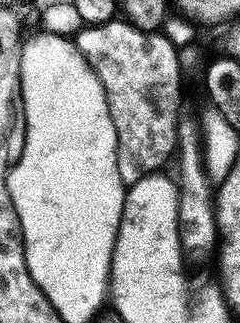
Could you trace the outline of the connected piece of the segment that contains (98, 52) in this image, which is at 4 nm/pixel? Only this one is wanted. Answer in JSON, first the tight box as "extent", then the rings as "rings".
{"extent":[74,20,180,187],"rings":[[[113,20],[101,26],[84,26],[81,34],[74,38],[76,49],[88,61],[88,67],[102,84],[110,120],[114,120],[116,133],[116,159],[118,176],[125,187],[155,174],[169,165],[176,151],[176,90],[180,82],[180,58],[178,48],[160,32],[139,30],[127,20]]]}

